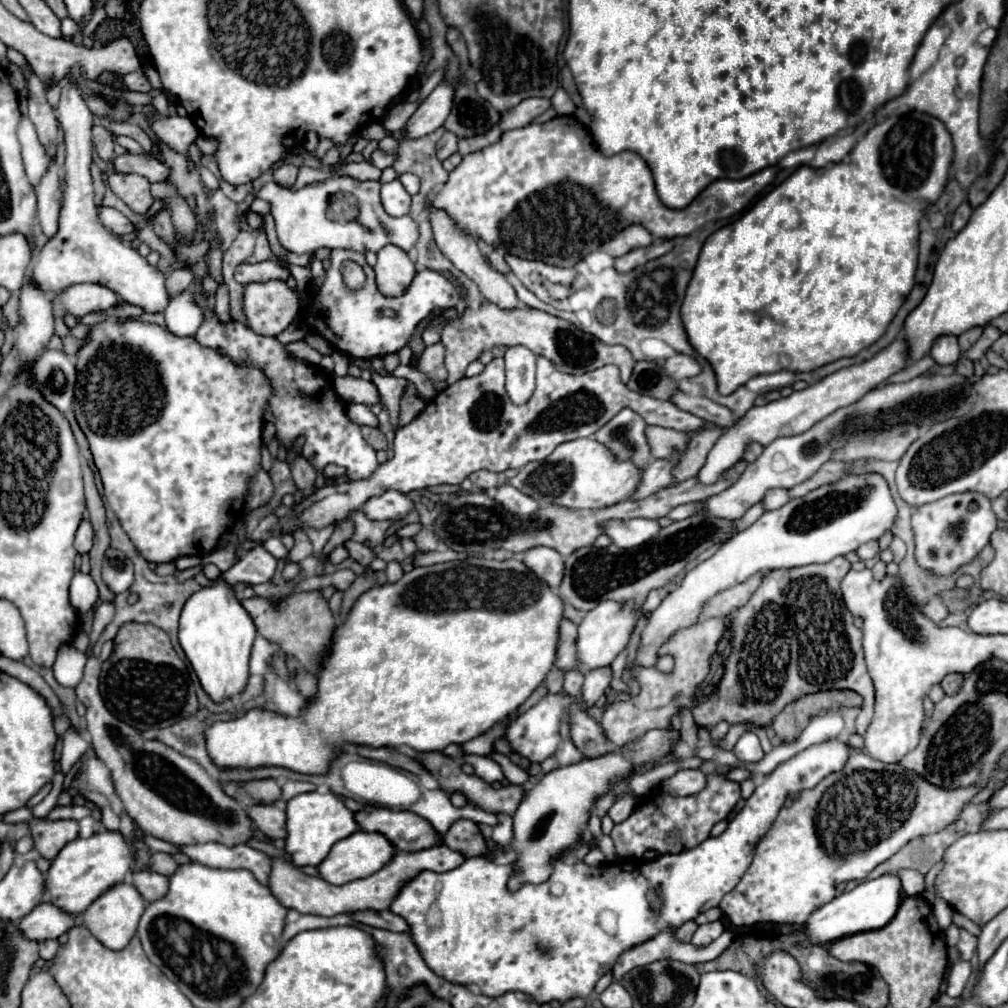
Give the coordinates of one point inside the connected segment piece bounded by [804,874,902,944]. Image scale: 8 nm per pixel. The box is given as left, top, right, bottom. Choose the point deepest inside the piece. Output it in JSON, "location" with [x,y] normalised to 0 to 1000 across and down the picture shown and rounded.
{"location":[865,897]}

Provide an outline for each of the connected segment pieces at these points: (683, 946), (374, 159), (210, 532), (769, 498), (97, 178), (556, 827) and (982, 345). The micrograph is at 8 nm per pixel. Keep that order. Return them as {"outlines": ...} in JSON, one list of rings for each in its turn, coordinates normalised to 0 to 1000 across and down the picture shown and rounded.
{"outlines":[[[[663,919],[661,923],[657,923],[649,931],[619,942],[613,950],[613,954],[609,956],[609,972],[615,972],[617,966],[625,964],[627,960],[641,958],[641,956],[657,952],[657,950],[667,950],[667,952],[681,954],[681,956],[692,956],[692,954],[708,952],[722,940],[722,935],[726,935],[726,933],[728,933],[728,925],[720,923],[708,935],[690,940],[685,935],[675,935],[671,931],[671,923]]],[[[373,147],[369,153],[367,153],[367,163],[371,163],[373,167],[377,167],[377,169],[381,169],[381,167],[385,167],[385,165],[389,165],[389,161],[393,161],[393,153],[383,153],[383,151],[379,151],[377,147]]],[[[105,317],[91,323],[89,335],[81,343],[75,355],[77,355],[75,359],[77,381],[75,381],[75,395],[73,395],[73,411],[89,438],[95,464],[105,484],[103,486],[105,496],[113,506],[113,510],[117,512],[123,528],[129,532],[133,542],[147,558],[161,560],[161,558],[173,558],[177,552],[208,550],[216,542],[216,536],[224,528],[224,524],[230,524],[230,520],[240,514],[242,490],[246,486],[246,478],[258,466],[260,409],[264,407],[264,399],[268,395],[268,379],[264,379],[264,373],[256,371],[256,367],[248,367],[248,363],[232,363],[228,355],[224,355],[224,351],[212,345],[198,343],[194,335],[179,335],[165,325],[137,319],[137,317],[127,317],[127,319]]],[[[766,484],[756,494],[756,502],[758,502],[758,506],[770,506],[770,504],[778,502],[782,496],[784,496],[782,486],[778,486],[778,484]]],[[[91,163],[91,177],[94,192],[94,202],[96,205],[100,205],[101,197],[103,191],[105,190],[105,183],[103,182],[103,179],[101,179],[101,171],[99,171],[99,167],[97,167],[95,163]]],[[[671,722],[643,724],[635,732],[627,734],[621,740],[615,740],[613,744],[609,744],[605,748],[591,750],[591,752],[577,752],[571,758],[558,760],[558,762],[552,762],[552,764],[540,768],[538,774],[528,784],[524,784],[520,788],[514,804],[508,810],[510,812],[510,831],[508,831],[506,843],[512,847],[512,853],[510,853],[510,867],[504,873],[504,883],[506,885],[512,885],[520,877],[538,877],[538,875],[542,875],[546,871],[546,867],[548,867],[548,853],[550,851],[556,851],[562,843],[565,843],[567,839],[571,839],[571,835],[581,827],[581,819],[583,819],[585,804],[587,804],[589,796],[595,790],[599,790],[611,774],[623,772],[629,766],[631,760],[639,760],[643,756],[657,754],[661,748],[667,746],[667,740],[671,740],[675,736],[677,736],[677,726],[671,724]]],[[[978,323],[976,331],[958,349],[954,349],[954,355],[960,355],[964,359],[972,357],[978,351],[978,347],[986,341],[986,337],[990,337],[990,333],[992,333],[992,327],[986,327],[986,323]]]]}

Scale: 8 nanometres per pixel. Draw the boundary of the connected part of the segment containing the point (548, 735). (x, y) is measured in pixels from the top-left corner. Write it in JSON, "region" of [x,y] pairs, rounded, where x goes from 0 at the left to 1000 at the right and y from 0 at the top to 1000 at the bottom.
{"region":[[[542,688],[534,698],[530,698],[526,704],[522,704],[518,710],[514,710],[502,724],[502,732],[506,734],[508,742],[524,752],[526,756],[538,756],[546,752],[554,738],[556,738],[556,724],[554,718],[558,712],[562,712],[562,700],[565,696],[573,696],[573,692],[563,690],[563,688]]]}

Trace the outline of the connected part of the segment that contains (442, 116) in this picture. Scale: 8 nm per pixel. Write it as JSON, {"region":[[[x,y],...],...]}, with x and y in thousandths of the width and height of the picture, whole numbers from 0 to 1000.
{"region":[[[440,81],[435,83],[403,121],[403,135],[413,139],[437,127],[442,119],[442,113],[446,113],[448,97],[450,97],[450,87]]]}

